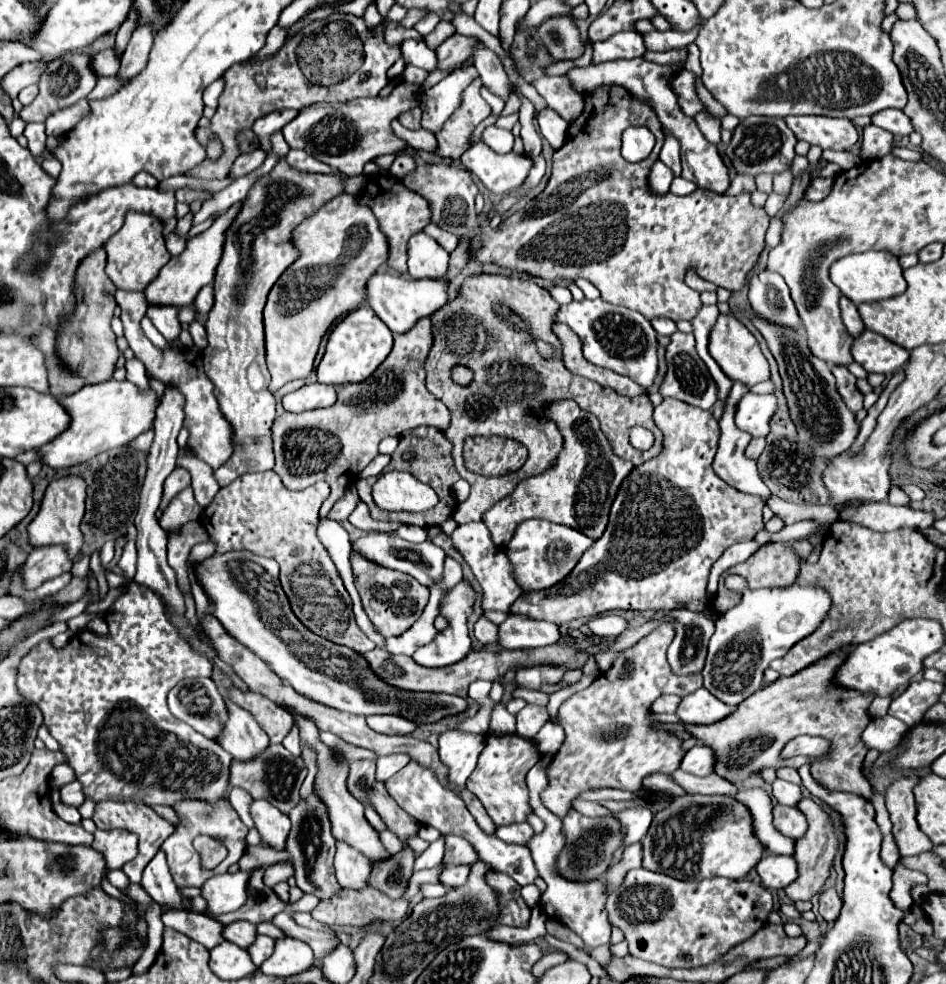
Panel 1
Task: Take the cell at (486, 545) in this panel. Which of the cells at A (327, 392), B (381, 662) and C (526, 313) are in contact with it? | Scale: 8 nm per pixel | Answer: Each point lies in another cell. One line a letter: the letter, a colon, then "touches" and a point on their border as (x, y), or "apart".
A: apart
B: apart
C: touches (469, 522)

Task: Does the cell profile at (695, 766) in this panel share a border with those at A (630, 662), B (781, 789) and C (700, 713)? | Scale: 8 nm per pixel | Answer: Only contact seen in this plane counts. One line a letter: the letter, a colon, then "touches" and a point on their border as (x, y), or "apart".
A: touches (681, 759)
B: apart
C: apart

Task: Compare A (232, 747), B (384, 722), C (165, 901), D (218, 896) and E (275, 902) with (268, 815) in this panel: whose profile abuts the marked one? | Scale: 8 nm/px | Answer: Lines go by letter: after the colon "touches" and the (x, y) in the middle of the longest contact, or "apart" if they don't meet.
A: apart
B: apart
C: apart
D: apart
E: apart

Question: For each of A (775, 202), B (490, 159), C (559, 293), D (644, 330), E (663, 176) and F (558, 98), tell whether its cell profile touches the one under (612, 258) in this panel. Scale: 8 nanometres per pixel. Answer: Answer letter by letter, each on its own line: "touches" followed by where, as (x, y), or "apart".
A: touches (765, 213)
B: touches (470, 173)
C: touches (555, 281)
D: touches (626, 307)
E: touches (647, 182)
F: touches (582, 108)

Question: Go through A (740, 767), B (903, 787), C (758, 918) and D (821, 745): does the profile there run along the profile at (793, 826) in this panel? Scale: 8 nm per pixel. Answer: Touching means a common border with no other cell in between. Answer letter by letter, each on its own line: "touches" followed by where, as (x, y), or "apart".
A: apart
B: apart
C: apart
D: apart

